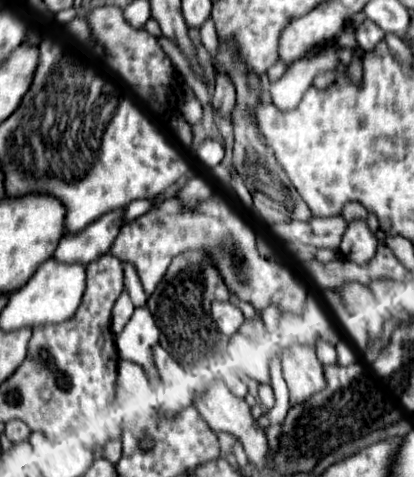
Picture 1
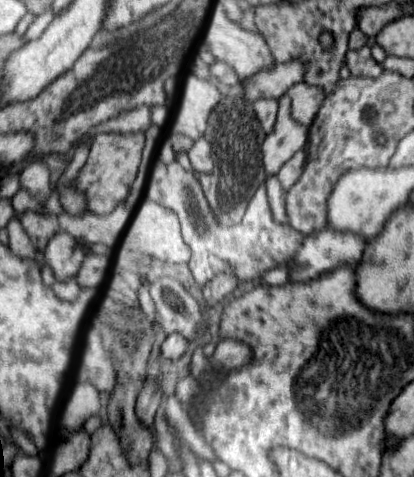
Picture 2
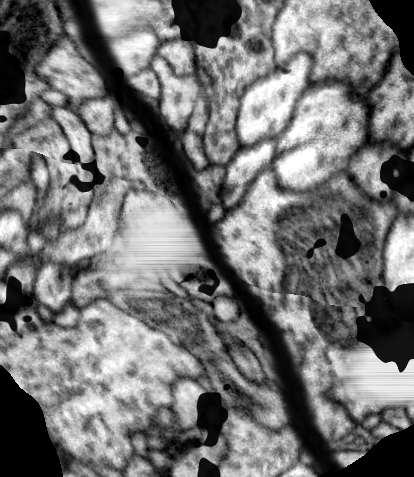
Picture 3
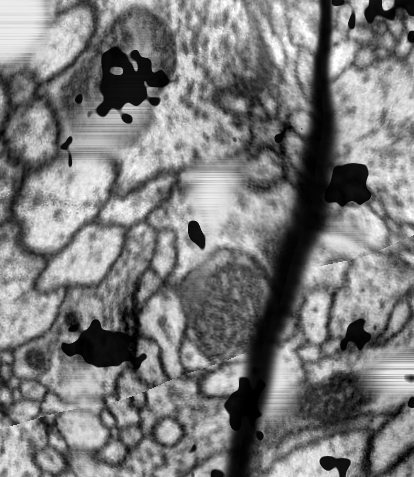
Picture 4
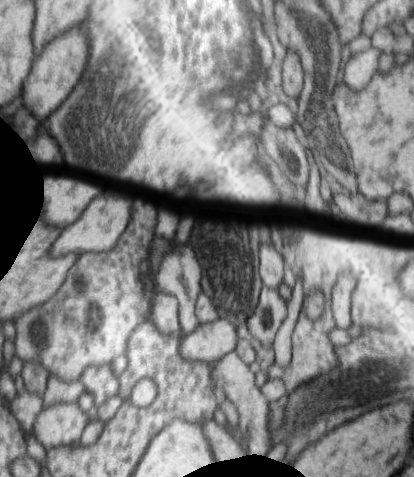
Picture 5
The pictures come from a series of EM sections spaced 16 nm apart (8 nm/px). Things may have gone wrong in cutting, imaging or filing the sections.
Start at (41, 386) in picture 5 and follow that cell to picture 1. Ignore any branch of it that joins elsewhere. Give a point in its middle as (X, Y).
(17, 430)

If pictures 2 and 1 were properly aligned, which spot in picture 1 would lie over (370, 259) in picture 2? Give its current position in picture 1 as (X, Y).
(51, 241)

